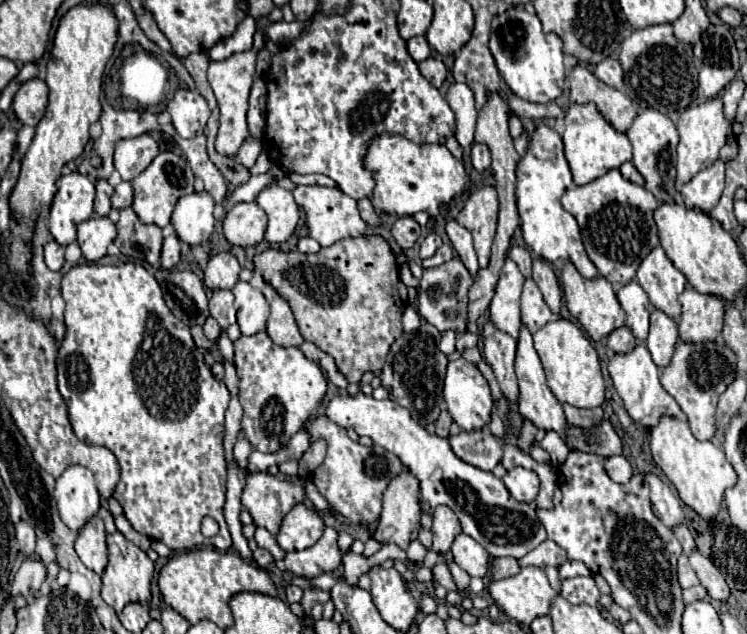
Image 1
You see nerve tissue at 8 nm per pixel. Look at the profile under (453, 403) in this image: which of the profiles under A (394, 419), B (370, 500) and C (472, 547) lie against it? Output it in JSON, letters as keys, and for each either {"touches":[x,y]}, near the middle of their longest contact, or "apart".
{"A":"apart","B":"apart","C":"apart"}

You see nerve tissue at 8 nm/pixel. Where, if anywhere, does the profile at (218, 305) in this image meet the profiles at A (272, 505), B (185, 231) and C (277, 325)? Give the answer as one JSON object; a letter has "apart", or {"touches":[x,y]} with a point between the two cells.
{"A":"apart","B":"apart","C":"apart"}

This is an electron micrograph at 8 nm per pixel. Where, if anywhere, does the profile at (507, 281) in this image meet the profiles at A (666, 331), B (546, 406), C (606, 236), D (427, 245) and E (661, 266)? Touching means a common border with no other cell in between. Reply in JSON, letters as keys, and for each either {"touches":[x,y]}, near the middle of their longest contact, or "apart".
{"A":"apart","B":{"touches":[519,332]},"C":"apart","D":"apart","E":"apart"}

